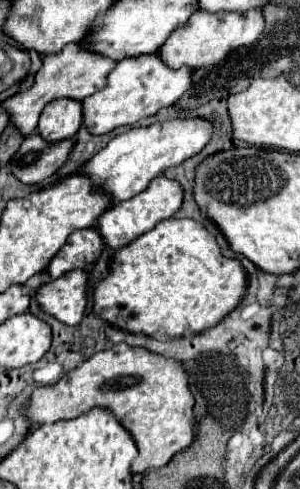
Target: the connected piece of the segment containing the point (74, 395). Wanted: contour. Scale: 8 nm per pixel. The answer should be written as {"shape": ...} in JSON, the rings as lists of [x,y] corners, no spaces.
{"shape":[[[125,343],[95,353],[83,365],[63,375],[55,385],[37,387],[25,415],[31,419],[31,427],[37,427],[73,419],[95,405],[109,407],[133,435],[139,449],[139,457],[131,467],[133,473],[165,467],[179,451],[191,447],[195,439],[195,399],[183,363]]]}

